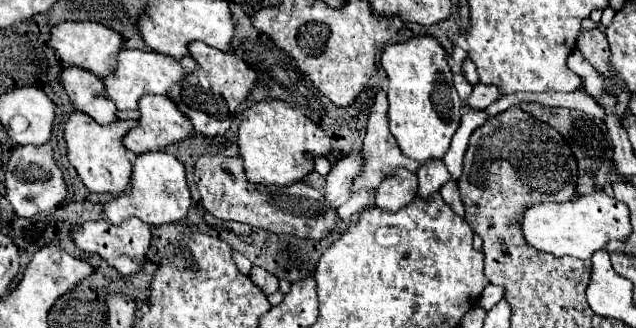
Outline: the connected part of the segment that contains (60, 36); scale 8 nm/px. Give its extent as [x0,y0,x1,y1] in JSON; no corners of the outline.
[49,21,123,77]

